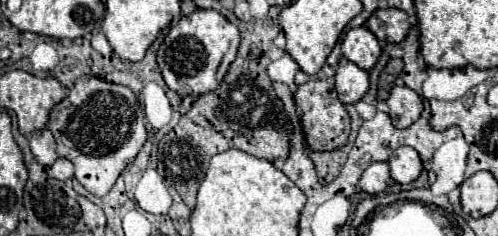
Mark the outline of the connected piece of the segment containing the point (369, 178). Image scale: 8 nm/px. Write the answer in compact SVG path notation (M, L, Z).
M371 163L365 169L365 173L361 175L359 187L361 187L361 191L365 191L369 195L377 195L377 193L387 189L387 181L389 181L387 163Z

